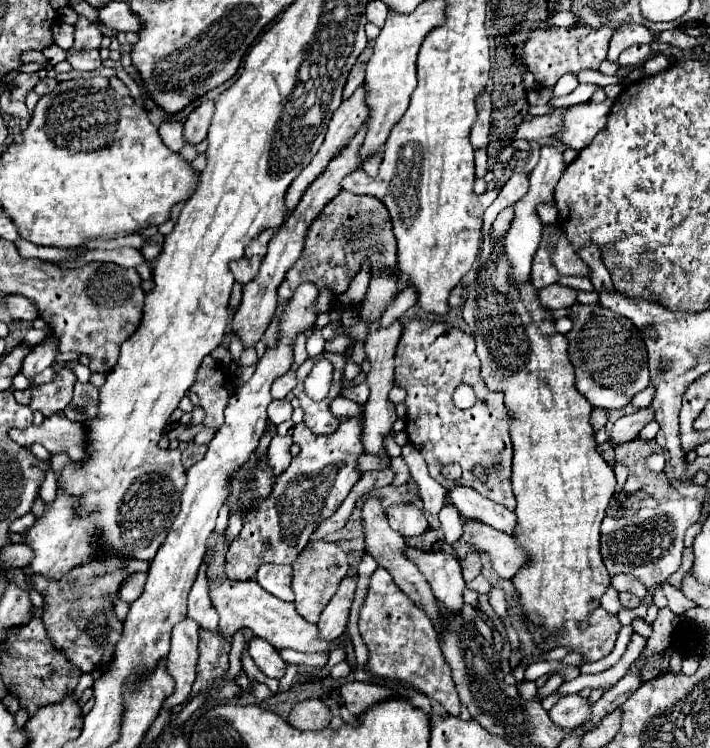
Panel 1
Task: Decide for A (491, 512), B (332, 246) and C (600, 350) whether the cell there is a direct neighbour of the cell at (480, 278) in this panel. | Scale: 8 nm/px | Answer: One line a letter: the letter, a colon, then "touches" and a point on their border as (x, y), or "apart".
A: touches (517, 522)
B: apart
C: touches (575, 374)

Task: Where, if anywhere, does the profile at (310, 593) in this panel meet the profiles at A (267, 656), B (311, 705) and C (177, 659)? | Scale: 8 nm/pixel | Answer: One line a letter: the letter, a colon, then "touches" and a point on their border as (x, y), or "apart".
A: apart
B: apart
C: apart

